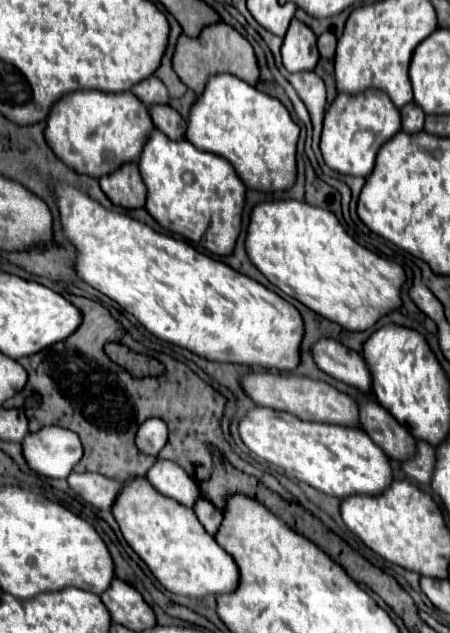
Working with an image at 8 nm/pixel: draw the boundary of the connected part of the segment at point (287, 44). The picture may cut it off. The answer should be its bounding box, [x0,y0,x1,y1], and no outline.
[281,19,319,73]

